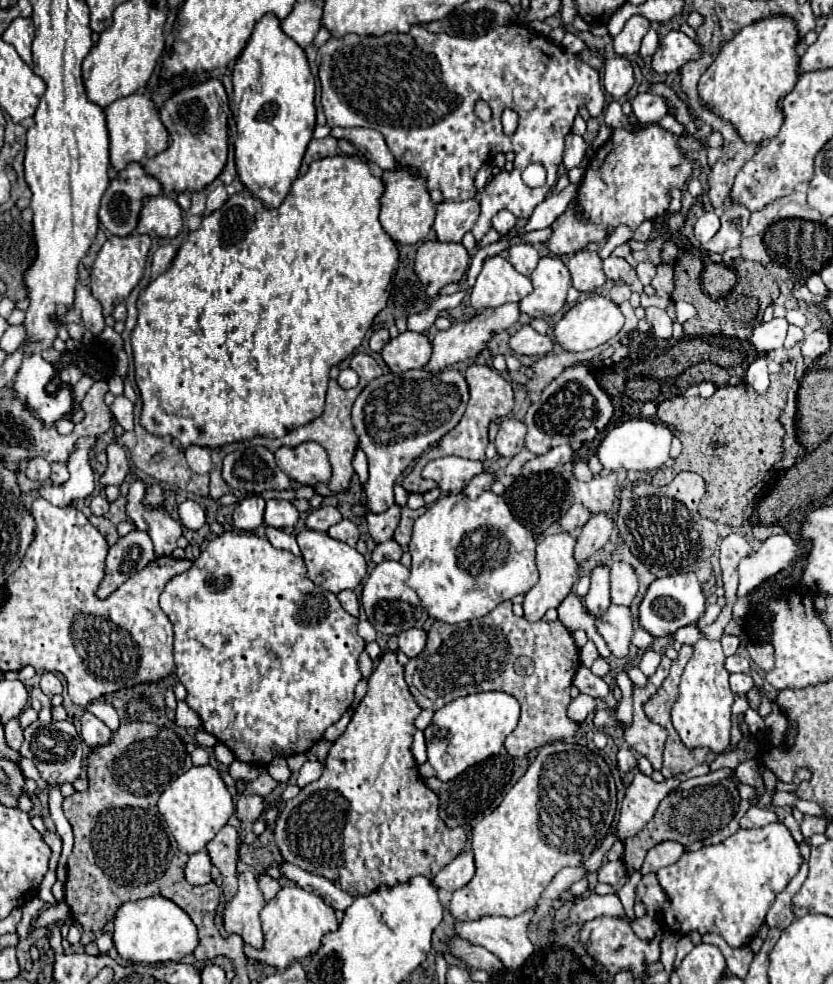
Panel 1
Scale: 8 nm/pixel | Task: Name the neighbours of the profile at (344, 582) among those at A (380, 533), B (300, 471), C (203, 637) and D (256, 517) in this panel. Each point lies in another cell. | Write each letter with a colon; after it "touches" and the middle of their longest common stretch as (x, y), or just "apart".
A: apart
B: apart
C: touches (327, 590)
D: apart

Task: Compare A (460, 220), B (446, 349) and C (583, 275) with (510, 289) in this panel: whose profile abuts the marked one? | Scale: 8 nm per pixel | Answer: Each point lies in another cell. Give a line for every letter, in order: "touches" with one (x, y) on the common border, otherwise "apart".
A: apart
B: touches (498, 306)
C: apart

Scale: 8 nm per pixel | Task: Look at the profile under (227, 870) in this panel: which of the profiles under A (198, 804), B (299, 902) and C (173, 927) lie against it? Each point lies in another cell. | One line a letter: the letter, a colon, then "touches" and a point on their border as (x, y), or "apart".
A: touches (215, 834)
B: apart
C: apart

